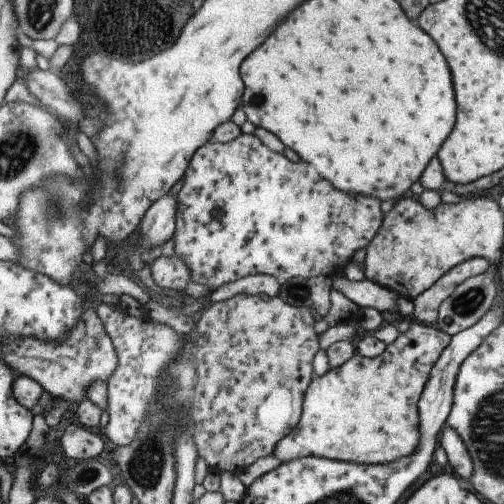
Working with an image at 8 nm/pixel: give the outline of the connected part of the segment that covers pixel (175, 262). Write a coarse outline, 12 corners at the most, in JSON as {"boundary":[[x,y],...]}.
{"boundary":[[178,254],[159,257],[151,268],[162,288],[184,292],[192,268]]}

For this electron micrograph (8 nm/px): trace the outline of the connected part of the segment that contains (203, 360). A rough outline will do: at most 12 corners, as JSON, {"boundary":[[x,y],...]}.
{"boundary":[[238,294],[197,318],[194,438],[211,470],[302,421],[314,316]]}

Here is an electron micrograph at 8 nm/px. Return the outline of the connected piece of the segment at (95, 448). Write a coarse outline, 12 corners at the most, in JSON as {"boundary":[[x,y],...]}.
{"boundary":[[72,424],[61,438],[65,456],[98,458],[109,444],[88,427]]}

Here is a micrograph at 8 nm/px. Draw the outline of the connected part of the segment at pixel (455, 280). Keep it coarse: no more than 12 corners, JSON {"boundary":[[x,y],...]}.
{"boundary":[[484,258],[454,266],[412,300],[418,323],[436,325],[441,303],[460,284],[489,270]]}

